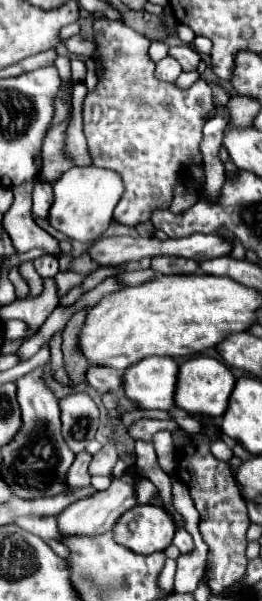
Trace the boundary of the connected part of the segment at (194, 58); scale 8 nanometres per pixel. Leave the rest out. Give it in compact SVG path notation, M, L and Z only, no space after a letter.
M189 45L171 47L171 49L169 49L169 55L173 55L173 57L181 63L183 71L193 71L193 69L197 69L197 65L199 65L199 61L201 61L201 55L199 55L193 47L189 47Z

